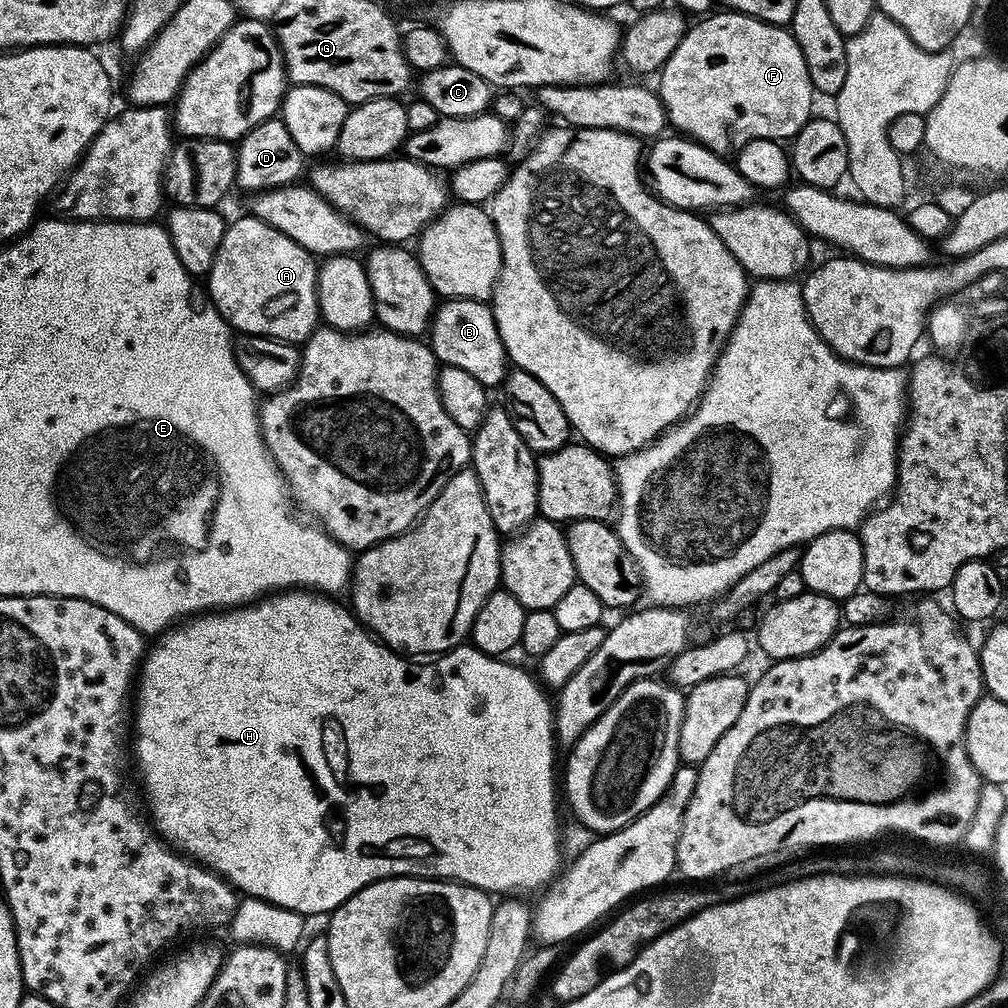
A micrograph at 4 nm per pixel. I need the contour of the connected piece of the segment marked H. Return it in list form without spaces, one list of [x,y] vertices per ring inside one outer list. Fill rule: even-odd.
[[[289,590],[289,591],[286,591],[286,592],[278,592],[278,593],[275,593],[275,594],[272,594],[272,595],[269,595],[269,596],[268,596],[268,597],[267,597],[267,598],[265,598],[265,599],[263,599],[263,600],[261,600],[261,601],[259,601],[259,602],[257,602],[257,603],[254,603],[254,604],[250,604],[250,605],[247,605],[247,606],[245,606],[245,607],[243,607],[243,608],[234,608],[234,609],[231,609],[231,610],[228,610],[228,611],[225,611],[225,612],[224,612],[224,613],[223,613],[223,614],[205,614],[205,615],[203,615],[203,616],[198,616],[198,617],[195,617],[195,618],[192,618],[192,619],[189,619],[189,620],[188,620],[188,621],[187,621],[187,623],[185,623],[185,624],[184,624],[184,625],[183,625],[183,626],[177,626],[177,627],[174,627],[174,628],[170,628],[170,629],[168,629],[168,631],[167,631],[167,632],[165,632],[165,633],[163,633],[163,635],[161,635],[161,636],[160,636],[160,637],[159,637],[159,639],[157,639],[157,640],[156,640],[156,641],[155,641],[155,643],[153,643],[153,644],[156,644],[156,643],[157,643],[157,644],[156,644],[156,645],[154,645],[154,646],[153,646],[153,648],[152,648],[152,645],[151,645],[151,648],[150,648],[150,651],[149,651],[149,652],[148,652],[148,653],[147,653],[147,655],[145,655],[145,657],[144,657],[144,663],[143,663],[143,665],[142,665],[142,667],[141,667],[141,669],[140,669],[140,671],[139,671],[139,673],[138,673],[138,687],[137,687],[137,688],[136,688],[136,689],[135,689],[135,692],[134,692],[134,740],[135,740],[135,736],[136,736],[136,764],[137,764],[137,766],[138,766],[138,767],[140,767],[140,776],[141,776],[141,778],[142,778],[142,779],[144,779],[144,796],[145,796],[145,798],[146,798],[146,799],[148,799],[148,808],[149,808],[149,809],[148,809],[148,808],[147,808],[147,811],[148,811],[148,812],[149,812],[149,813],[150,813],[150,820],[151,820],[151,823],[152,823],[152,824],[153,824],[153,825],[154,825],[154,827],[155,827],[155,829],[156,829],[156,831],[157,831],[157,832],[159,832],[159,833],[160,833],[160,838],[161,838],[161,840],[163,840],[163,841],[165,841],[165,842],[167,842],[167,843],[168,843],[168,844],[169,844],[169,845],[171,845],[171,847],[173,847],[173,848],[175,848],[175,849],[176,849],[176,851],[177,851],[177,852],[179,852],[179,853],[181,853],[181,854],[183,854],[183,855],[185,855],[185,856],[187,856],[187,857],[188,857],[188,859],[190,859],[190,860],[194,860],[194,861],[196,861],[196,863],[197,863],[197,864],[203,864],[203,865],[204,865],[204,867],[205,867],[205,868],[207,868],[207,869],[208,869],[208,871],[209,871],[209,872],[215,872],[215,873],[216,873],[216,875],[218,875],[218,876],[221,876],[221,878],[222,878],[222,879],[224,879],[224,880],[227,880],[227,881],[228,881],[228,883],[229,883],[229,884],[231,884],[231,885],[232,885],[232,887],[233,887],[233,888],[235,888],[235,889],[236,889],[236,891],[237,891],[237,893],[240,893],[240,894],[243,894],[243,895],[244,895],[244,896],[245,896],[245,897],[248,897],[248,898],[251,898],[251,899],[254,899],[254,900],[264,900],[264,901],[265,901],[265,902],[267,902],[267,904],[273,904],[273,905],[274,905],[274,906],[278,906],[278,907],[279,907],[279,908],[285,908],[285,909],[286,909],[286,910],[290,910],[290,911],[291,911],[291,912],[297,912],[297,914],[299,914],[299,916],[303,916],[303,917],[305,917],[305,918],[311,918],[311,916],[324,916],[324,915],[325,915],[325,916],[324,916],[324,917],[327,917],[327,916],[328,916],[328,915],[329,915],[329,914],[331,914],[331,913],[334,913],[334,912],[336,912],[336,911],[337,911],[337,910],[339,910],[339,908],[341,908],[341,907],[342,907],[342,906],[343,906],[343,904],[345,904],[345,902],[346,902],[346,901],[348,901],[348,900],[349,900],[349,899],[350,899],[350,898],[354,898],[354,897],[355,897],[355,896],[356,896],[356,895],[358,895],[358,893],[360,893],[360,892],[361,892],[361,891],[362,891],[362,890],[366,890],[366,889],[367,889],[367,888],[368,888],[368,887],[370,887],[370,886],[371,886],[371,884],[377,884],[377,883],[378,883],[378,881],[379,881],[379,880],[395,880],[395,879],[396,879],[396,877],[398,877],[398,876],[415,876],[415,877],[417,877],[417,878],[419,878],[419,879],[421,879],[421,880],[446,880],[446,881],[449,881],[449,882],[451,882],[451,883],[453,883],[453,884],[465,884],[465,885],[466,885],[466,886],[470,886],[470,887],[471,887],[471,888],[477,888],[477,889],[478,889],[478,890],[482,890],[482,891],[483,891],[483,892],[486,892],[486,893],[489,893],[489,894],[491,894],[491,895],[492,895],[492,896],[493,896],[493,897],[496,897],[496,898],[516,898],[516,897],[519,897],[519,896],[520,896],[520,895],[521,895],[521,894],[524,894],[524,893],[520,893],[520,892],[536,892],[536,891],[538,891],[538,892],[537,892],[537,893],[539,893],[539,892],[540,892],[540,891],[541,891],[541,890],[544,890],[544,889],[547,889],[547,888],[548,888],[548,887],[549,887],[549,885],[551,885],[551,884],[552,884],[552,883],[553,883],[553,881],[555,881],[555,880],[556,880],[556,879],[557,879],[557,877],[559,877],[559,876],[560,876],[560,875],[561,875],[561,872],[562,872],[562,864],[561,864],[561,868],[560,868],[560,804],[559,804],[559,802],[558,802],[558,801],[556,801],[556,752],[557,752],[557,753],[558,753],[558,745],[557,745],[557,743],[556,743],[556,714],[555,714],[555,711],[554,711],[554,704],[553,704],[553,701],[551,701],[551,702],[550,702],[550,701],[548,701],[548,696],[549,696],[549,693],[548,693],[548,692],[547,692],[547,691],[545,691],[545,689],[544,689],[544,688],[543,688],[543,687],[542,687],[542,684],[541,684],[541,681],[540,681],[540,680],[539,680],[539,679],[537,679],[537,677],[536,677],[536,676],[535,676],[535,675],[533,675],[533,673],[532,673],[532,676],[533,676],[533,677],[532,677],[532,676],[531,676],[531,674],[530,674],[530,673],[528,673],[528,672],[527,672],[527,670],[526,670],[526,669],[524,669],[524,668],[515,668],[515,666],[514,666],[514,665],[512,665],[512,664],[507,664],[507,662],[508,662],[508,660],[507,660],[507,659],[504,659],[504,658],[497,658],[497,657],[495,657],[495,656],[487,656],[487,654],[485,654],[485,653],[482,653],[482,652],[480,652],[480,651],[479,651],[479,649],[477,649],[477,648],[476,648],[476,647],[475,647],[475,646],[461,646],[461,647],[458,647],[458,648],[456,648],[456,649],[454,649],[454,650],[453,650],[453,651],[452,651],[452,652],[449,652],[449,653],[448,653],[448,655],[447,655],[447,656],[441,656],[441,657],[439,657],[439,659],[437,659],[437,660],[436,660],[436,661],[435,661],[435,662],[413,662],[413,661],[412,661],[412,660],[411,660],[411,659],[408,659],[408,658],[405,658],[405,657],[404,657],[404,656],[403,656],[403,655],[401,655],[401,653],[400,653],[400,652],[399,652],[399,651],[396,651],[396,650],[393,650],[393,652],[391,652],[391,650],[390,650],[390,649],[388,649],[388,648],[391,648],[391,647],[388,647],[388,646],[385,646],[385,645],[384,645],[384,644],[383,644],[383,643],[381,643],[381,641],[380,641],[380,640],[379,640],[379,639],[377,639],[377,637],[376,637],[376,636],[375,636],[375,635],[373,635],[373,633],[372,633],[372,632],[371,632],[371,631],[369,631],[369,629],[367,629],[367,628],[365,628],[365,627],[364,627],[364,625],[363,625],[363,624],[361,624],[361,623],[360,623],[360,621],[359,621],[359,620],[357,620],[357,619],[356,619],[356,617],[355,617],[355,615],[354,615],[354,612],[353,612],[353,609],[352,609],[352,608],[351,608],[351,607],[348,607],[348,606],[345,606],[345,608],[343,608],[343,606],[342,606],[342,605],[340,605],[340,604],[339,604],[339,603],[340,603],[340,602],[341,602],[341,601],[340,601],[340,600],[339,600],[339,599],[336,599],[336,598],[333,598],[333,597],[331,597],[331,596],[326,596],[326,595],[323,595],[323,594],[321,594],[321,593],[319,593],[319,592],[314,592],[314,591],[311,591],[311,590]]]

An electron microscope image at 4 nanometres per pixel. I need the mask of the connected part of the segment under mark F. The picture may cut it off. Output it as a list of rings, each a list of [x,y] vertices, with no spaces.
[[[720,10],[720,13],[718,12],[701,19],[696,24],[693,23],[689,27],[681,45],[674,51],[668,64],[659,73],[660,88],[658,87],[658,95],[663,101],[671,127],[676,127],[677,130],[675,131],[677,133],[683,134],[687,139],[695,141],[702,147],[708,148],[717,154],[728,154],[726,152],[731,150],[732,144],[734,146],[733,149],[742,149],[756,139],[768,139],[779,142],[791,142],[795,140],[796,135],[807,126],[809,120],[813,119],[814,116],[814,112],[812,112],[814,89],[810,82],[810,70],[806,70],[806,58],[802,58],[802,50],[798,46],[798,42],[787,27],[767,24],[761,20],[755,20],[753,16],[744,16],[740,12],[733,12],[731,10]]]

